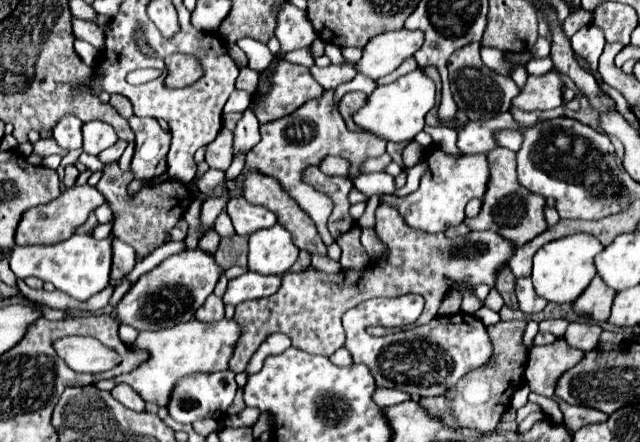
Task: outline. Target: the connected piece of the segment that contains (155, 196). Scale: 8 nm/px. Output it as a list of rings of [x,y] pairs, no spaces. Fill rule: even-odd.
[[[110,163],[104,165],[102,171],[102,179],[98,181],[98,189],[104,193],[106,201],[112,205],[114,211],[114,227],[112,227],[112,235],[128,245],[132,245],[136,249],[136,253],[140,257],[146,257],[154,247],[162,245],[166,241],[166,233],[176,225],[176,221],[182,217],[184,209],[188,207],[188,203],[194,199],[190,195],[190,191],[176,181],[162,181],[147,185],[136,195],[130,197],[126,193],[126,185],[133,181],[134,177],[130,171],[120,171],[118,163]]]

